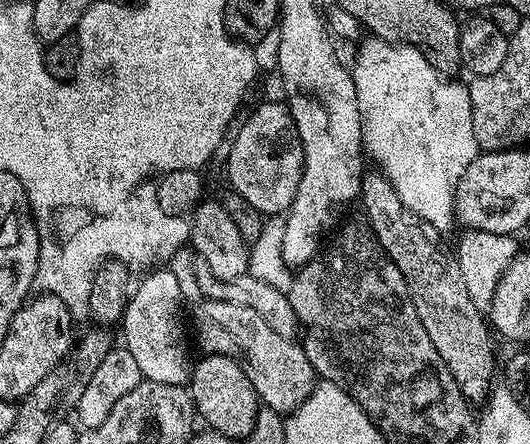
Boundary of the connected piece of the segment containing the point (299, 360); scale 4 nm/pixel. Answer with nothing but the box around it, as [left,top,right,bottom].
[197,299,319,413]

